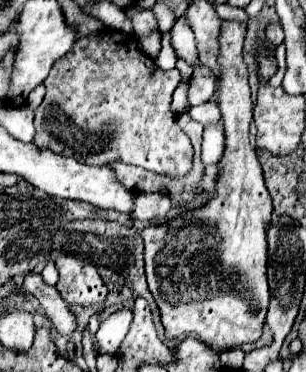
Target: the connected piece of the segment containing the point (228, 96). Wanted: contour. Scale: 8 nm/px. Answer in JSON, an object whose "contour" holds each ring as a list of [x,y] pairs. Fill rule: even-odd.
{"contour":[[[222,20],[220,28],[220,76],[216,82],[216,98],[222,112],[224,124],[224,154],[218,162],[218,184],[214,196],[200,208],[186,210],[170,222],[152,224],[142,230],[142,240],[146,244],[146,278],[150,294],[154,296],[164,332],[168,338],[194,336],[206,342],[214,350],[228,350],[230,346],[242,346],[246,342],[256,342],[262,334],[266,310],[268,310],[268,282],[266,282],[266,226],[272,224],[272,198],[264,186],[262,168],[258,164],[256,148],[250,142],[248,126],[252,122],[252,98],[248,86],[248,70],[242,58],[242,46],[246,38],[246,22]],[[164,280],[184,280],[182,286],[168,286]]]}

